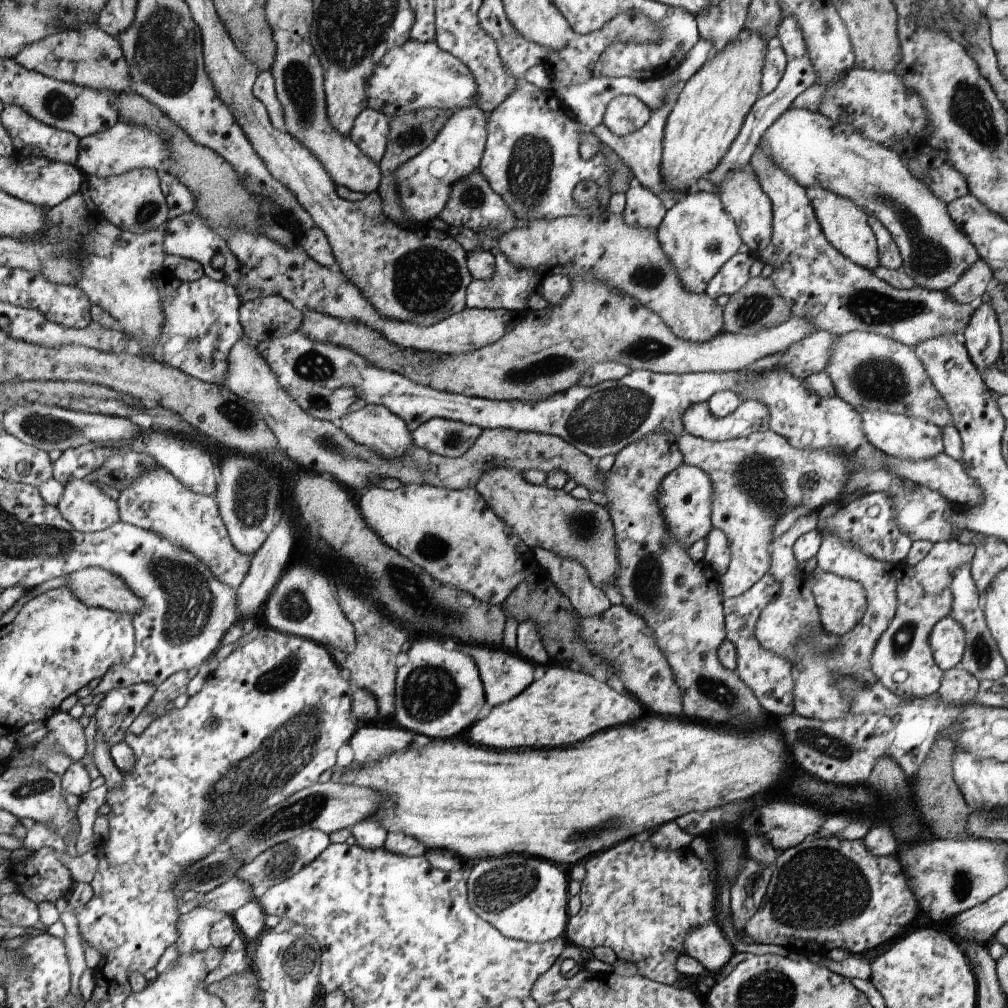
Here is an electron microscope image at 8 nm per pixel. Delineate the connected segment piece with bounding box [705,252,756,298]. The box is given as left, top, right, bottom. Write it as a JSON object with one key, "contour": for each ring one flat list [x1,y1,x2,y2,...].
{"contour":[[750,252,736,253,736,256,728,260,719,274,711,280,705,293,713,298,718,298,722,294,732,297,750,278,750,266,755,261,755,257]]}

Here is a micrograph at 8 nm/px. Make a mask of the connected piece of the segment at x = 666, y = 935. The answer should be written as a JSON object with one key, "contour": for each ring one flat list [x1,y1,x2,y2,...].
{"contour":[[634,838,618,843,607,851,599,851,595,855,591,855,585,861,585,877,581,882,581,889,579,892,581,900,581,908,579,912,569,920,565,937,568,943,580,947,582,950,592,951,596,946,606,946,612,948,616,953,618,959,622,959,625,963,632,963,638,967,637,972,644,975,653,981,659,983,666,983,667,985,674,985,678,980,678,969,676,968,676,961,680,955,686,954,686,945,684,941,687,939,687,934,692,930,708,923,718,924,716,917,716,908,714,908,714,898,716,898,716,887,718,884,717,868,714,865,714,860,706,862,706,860,698,860,694,856,694,852,690,847,682,847,675,851,657,849,650,841,643,843,635,842]]}

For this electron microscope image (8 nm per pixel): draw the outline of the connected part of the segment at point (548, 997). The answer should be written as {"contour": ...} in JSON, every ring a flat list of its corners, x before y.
{"contour":[[553,967,534,983,530,996,540,1007,551,1002,568,1001,570,995,592,975,592,972,582,968,577,975,571,979,566,979,557,967]]}

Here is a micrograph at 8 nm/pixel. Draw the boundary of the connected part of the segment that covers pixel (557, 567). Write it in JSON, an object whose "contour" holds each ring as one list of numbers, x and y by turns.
{"contour":[[532,547,532,552,539,564,546,568,552,580,554,580,555,586,571,599,571,603,580,616,595,617,612,606,610,601,604,596,604,592,598,592,592,586,589,574,578,561,562,558,552,551,540,547]]}

